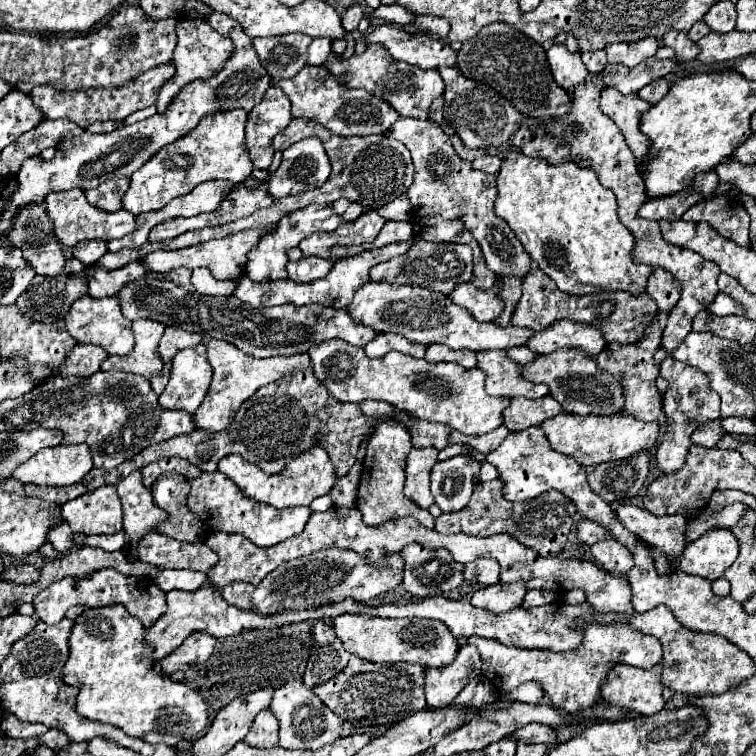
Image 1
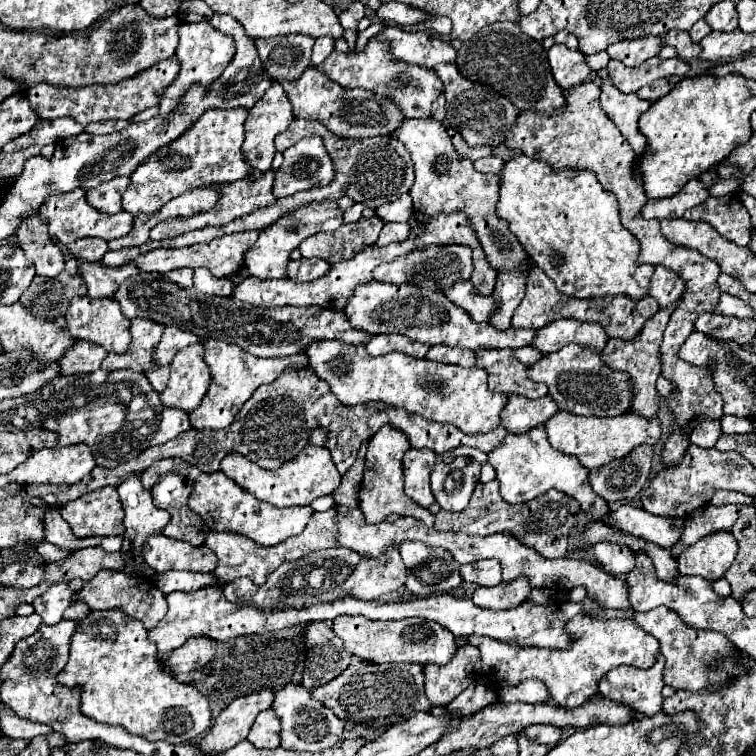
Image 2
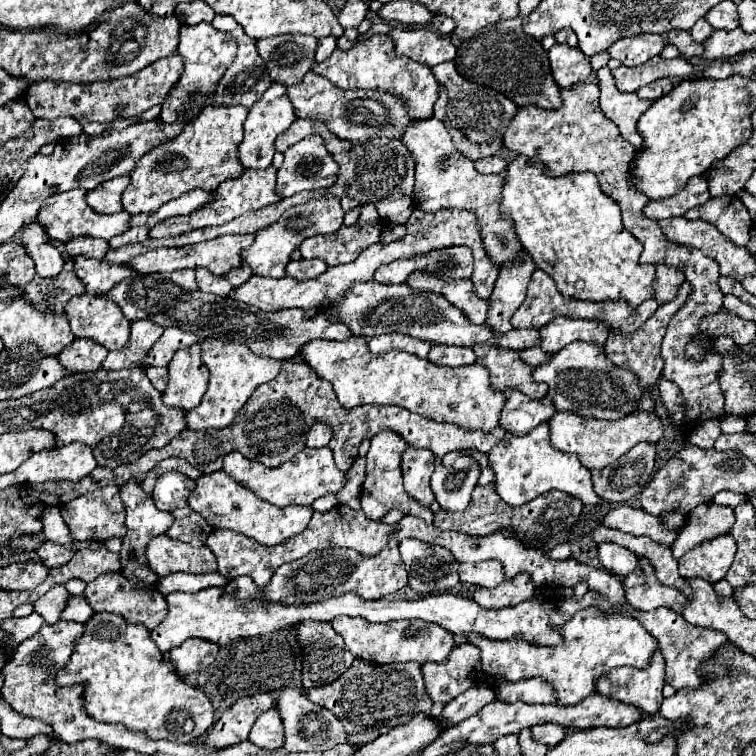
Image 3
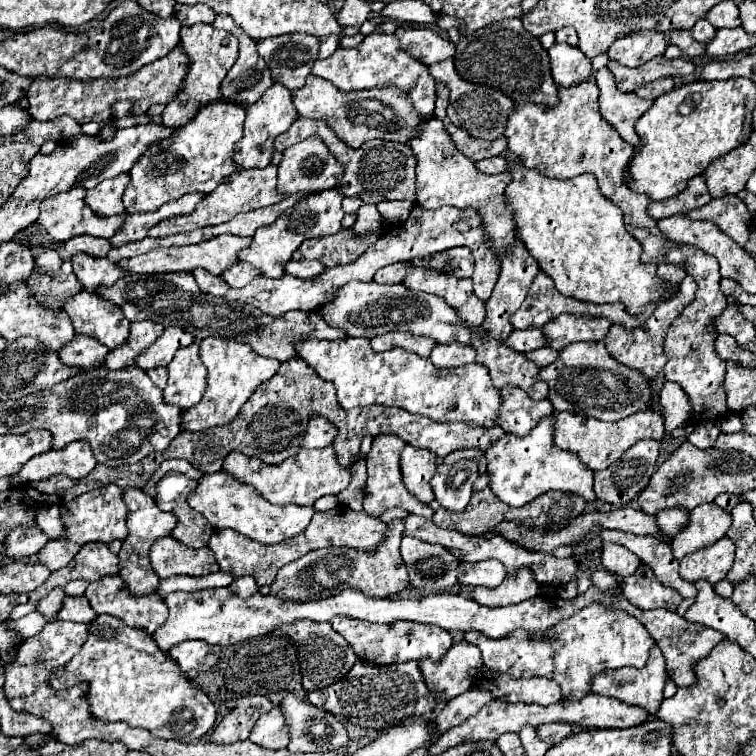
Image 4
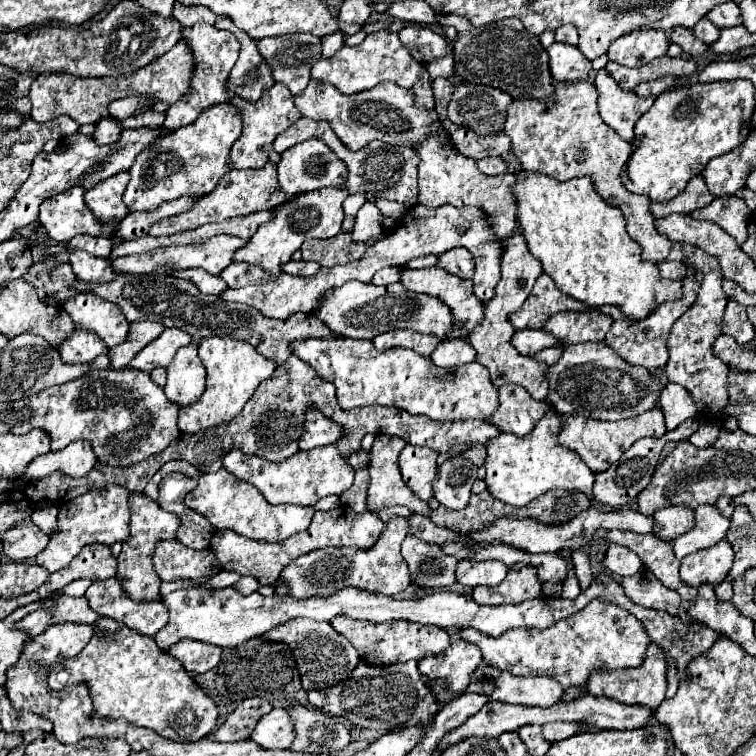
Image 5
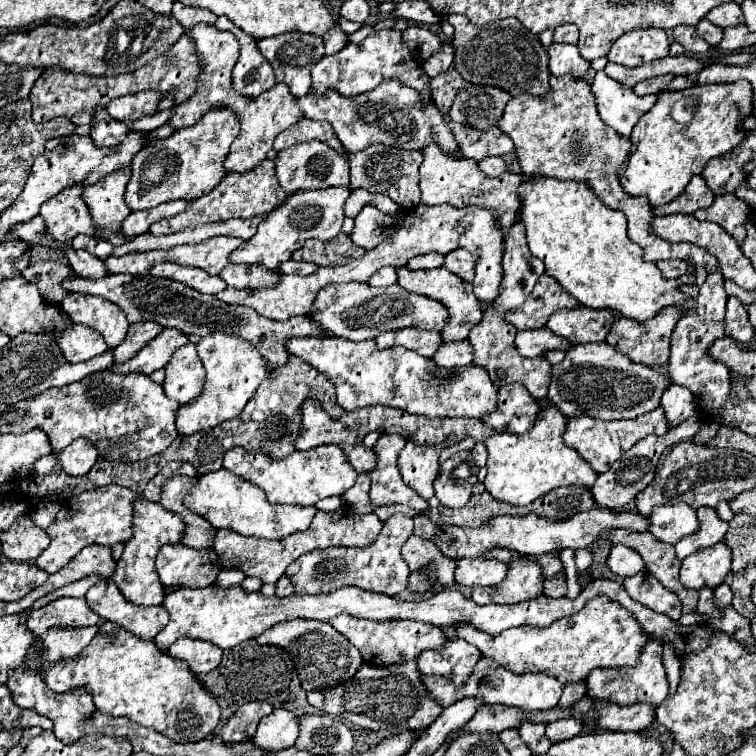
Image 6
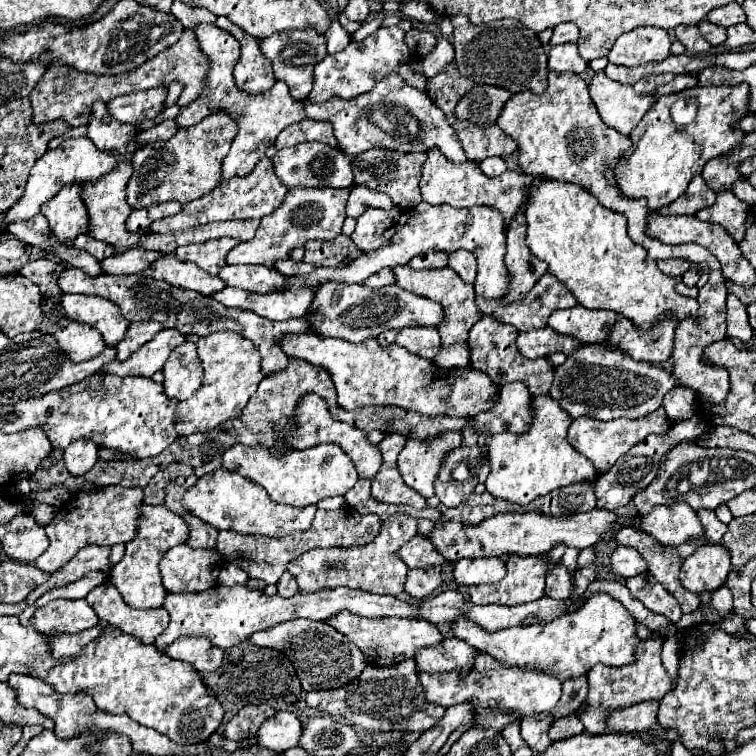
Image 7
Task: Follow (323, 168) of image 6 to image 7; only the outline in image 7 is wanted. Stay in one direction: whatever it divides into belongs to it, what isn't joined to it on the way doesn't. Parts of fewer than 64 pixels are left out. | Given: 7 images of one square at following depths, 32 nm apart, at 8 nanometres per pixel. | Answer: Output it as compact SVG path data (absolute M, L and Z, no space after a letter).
M306 142L290 148L282 148L272 156L274 162L274 174L282 180L286 188L304 186L304 188L352 188L354 186L354 172L352 162L354 158L344 154L338 148L318 144L318 142Z

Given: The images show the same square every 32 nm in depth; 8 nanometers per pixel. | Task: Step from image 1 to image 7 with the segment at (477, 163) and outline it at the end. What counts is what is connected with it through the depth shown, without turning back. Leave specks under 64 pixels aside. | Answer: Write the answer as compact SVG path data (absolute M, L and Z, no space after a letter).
M486 158L480 162L480 170L486 176L500 176L502 172L506 172L506 162L502 158Z

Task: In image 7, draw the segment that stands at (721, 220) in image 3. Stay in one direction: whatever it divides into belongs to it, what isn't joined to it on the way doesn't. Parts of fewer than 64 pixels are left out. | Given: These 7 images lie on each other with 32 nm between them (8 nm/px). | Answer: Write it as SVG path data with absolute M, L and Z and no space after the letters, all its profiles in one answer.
M722 190L714 202L714 206L710 208L704 208L696 214L698 220L704 220L704 222L714 222L714 224L720 224L724 226L732 238L736 242L740 242L744 238L744 222L746 222L746 214L748 214L748 204L738 200L732 190Z

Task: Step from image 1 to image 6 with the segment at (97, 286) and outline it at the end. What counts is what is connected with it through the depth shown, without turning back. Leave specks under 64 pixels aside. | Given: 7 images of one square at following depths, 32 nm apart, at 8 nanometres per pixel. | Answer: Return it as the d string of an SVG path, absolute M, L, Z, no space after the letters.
M64 248L62 256L68 260L70 268L84 278L102 278L108 276L108 270L100 258L94 258L86 250L74 250L74 248Z

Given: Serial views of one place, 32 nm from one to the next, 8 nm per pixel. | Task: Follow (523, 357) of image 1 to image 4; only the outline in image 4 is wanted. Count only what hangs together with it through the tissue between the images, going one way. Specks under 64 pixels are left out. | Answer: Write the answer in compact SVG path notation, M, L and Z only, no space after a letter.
M542 348L542 350L534 350L534 354L528 354L528 358L532 360L532 362L538 362L538 366L548 366L548 364L552 364L552 362L556 362L556 358L558 358L558 350L550 350L550 348Z

